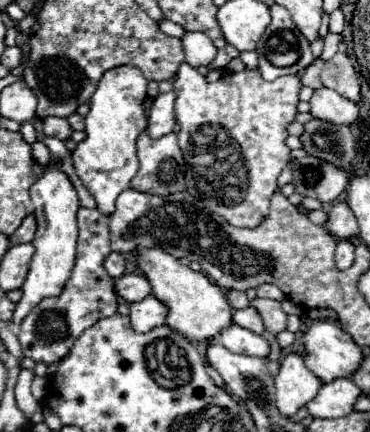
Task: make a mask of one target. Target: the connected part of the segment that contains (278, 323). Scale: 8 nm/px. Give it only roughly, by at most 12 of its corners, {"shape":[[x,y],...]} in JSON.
{"shape":[[254,299],[250,305],[262,315],[266,331],[286,329],[280,301]]}

